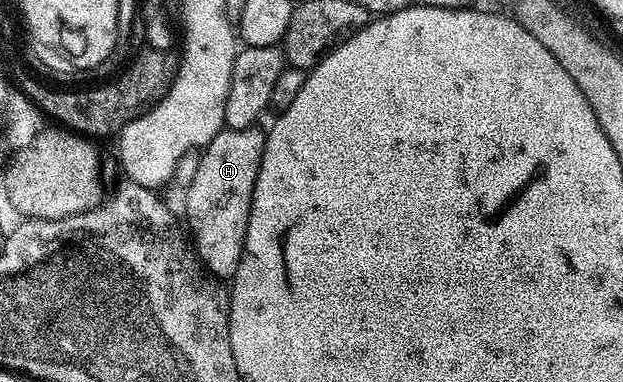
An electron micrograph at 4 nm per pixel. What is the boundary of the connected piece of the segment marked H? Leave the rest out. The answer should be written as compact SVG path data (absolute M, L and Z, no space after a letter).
M259 128L220 130L198 155L200 158L195 166L195 175L187 186L185 222L195 252L204 266L220 280L234 279L241 264L249 228L253 188L257 184L257 172L261 168L266 139L266 133L262 129L259 131Z

